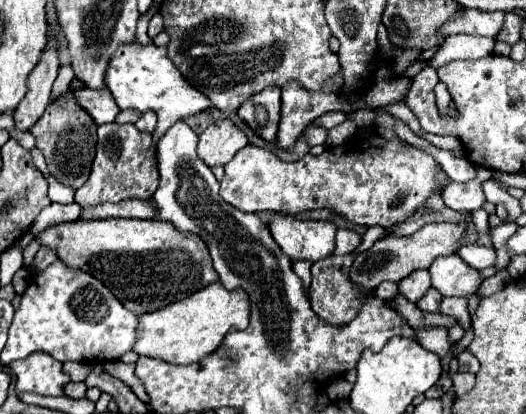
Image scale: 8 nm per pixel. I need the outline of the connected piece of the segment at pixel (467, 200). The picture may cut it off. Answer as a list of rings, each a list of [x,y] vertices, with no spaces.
[[[480,166],[476,172],[476,178],[468,182],[448,182],[442,190],[442,198],[446,206],[458,212],[472,212],[482,208],[482,204],[486,202],[482,192],[482,182],[490,178],[492,178],[492,170]]]

